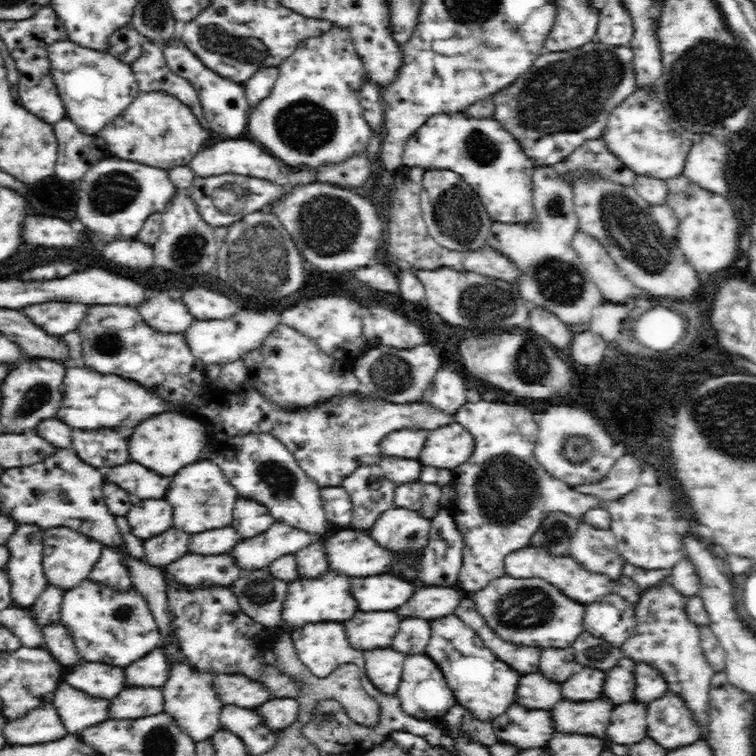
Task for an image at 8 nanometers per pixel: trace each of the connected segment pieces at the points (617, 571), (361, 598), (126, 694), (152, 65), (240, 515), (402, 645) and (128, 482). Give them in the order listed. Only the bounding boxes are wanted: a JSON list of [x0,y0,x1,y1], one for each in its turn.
[[568,522,625,588],[350,573,420,613],[110,688,163,720],[131,40,210,128],[231,498,275,541],[388,617,432,656],[102,464,170,500]]

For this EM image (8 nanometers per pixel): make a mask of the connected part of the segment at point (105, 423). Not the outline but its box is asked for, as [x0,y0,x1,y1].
[54,366,166,431]

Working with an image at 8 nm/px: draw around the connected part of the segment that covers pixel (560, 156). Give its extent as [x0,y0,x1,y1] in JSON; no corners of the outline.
[492,40,638,167]

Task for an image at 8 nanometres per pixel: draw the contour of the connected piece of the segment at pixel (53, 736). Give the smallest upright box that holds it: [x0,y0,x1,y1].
[3,702,68,746]

